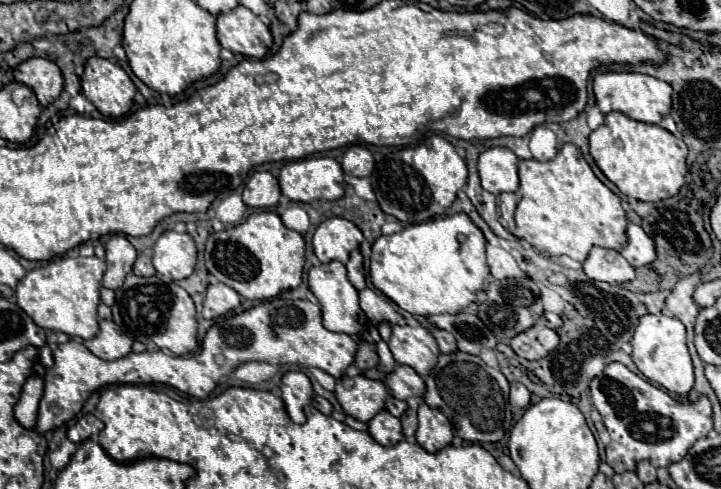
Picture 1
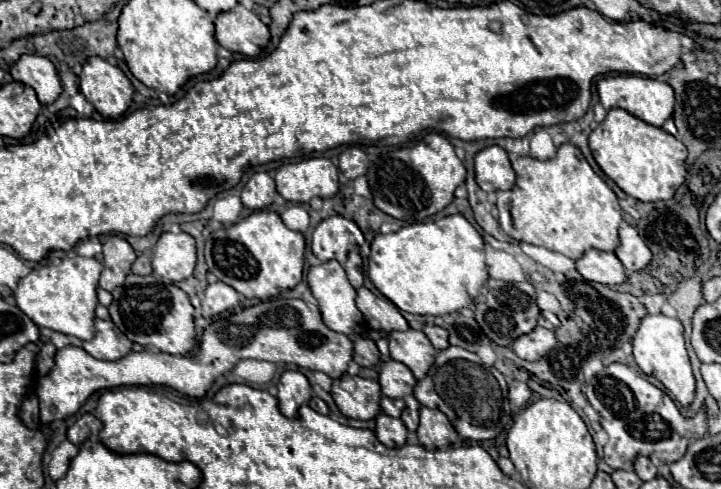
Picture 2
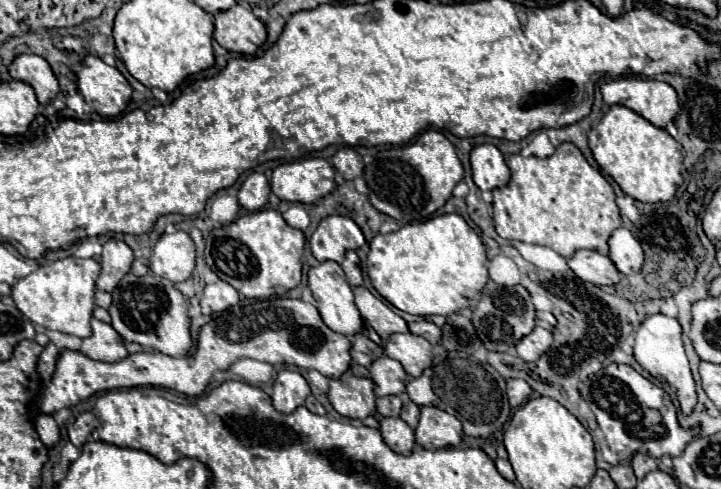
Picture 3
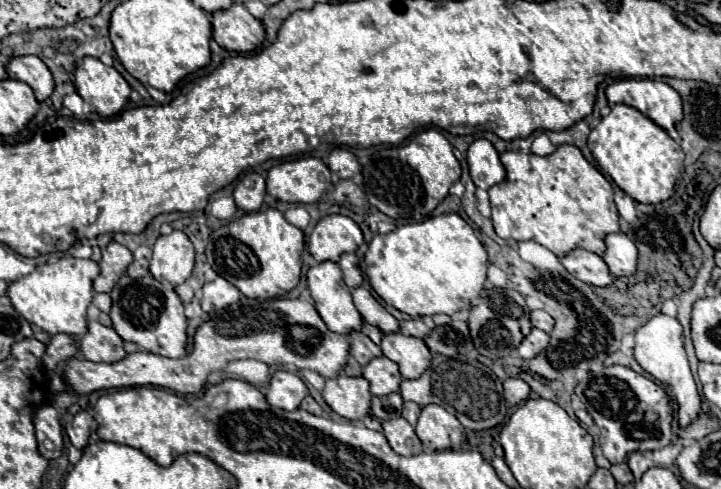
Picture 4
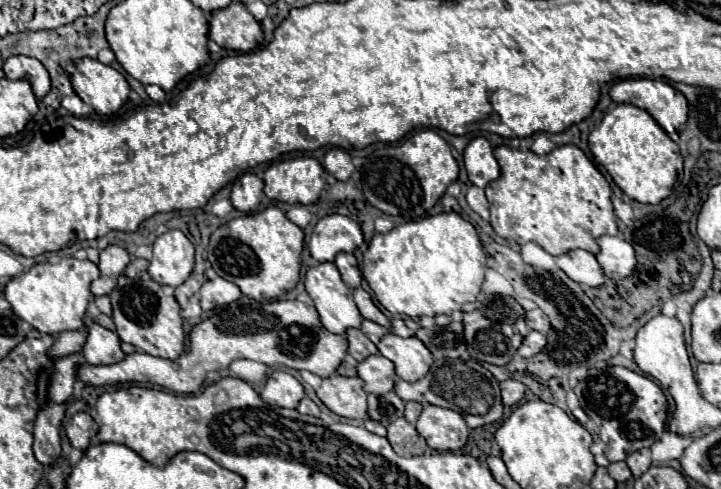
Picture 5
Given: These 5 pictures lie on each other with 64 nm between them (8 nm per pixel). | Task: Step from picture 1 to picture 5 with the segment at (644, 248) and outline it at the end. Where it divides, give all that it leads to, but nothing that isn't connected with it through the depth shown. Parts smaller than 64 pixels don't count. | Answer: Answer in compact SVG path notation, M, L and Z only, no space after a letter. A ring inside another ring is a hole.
M600 236L596 244L600 246L596 260L606 278L618 280L618 278L630 276L630 272L636 266L636 256L634 256L634 248L628 242L624 242L624 238Z

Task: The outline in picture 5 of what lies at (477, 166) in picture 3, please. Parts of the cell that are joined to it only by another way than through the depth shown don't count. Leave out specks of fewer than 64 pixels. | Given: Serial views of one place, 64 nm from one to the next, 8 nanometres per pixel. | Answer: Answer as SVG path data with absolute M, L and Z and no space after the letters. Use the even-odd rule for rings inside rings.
M484 136L474 138L464 150L464 164L468 178L474 186L484 188L488 182L500 176L500 166L492 154L492 146Z

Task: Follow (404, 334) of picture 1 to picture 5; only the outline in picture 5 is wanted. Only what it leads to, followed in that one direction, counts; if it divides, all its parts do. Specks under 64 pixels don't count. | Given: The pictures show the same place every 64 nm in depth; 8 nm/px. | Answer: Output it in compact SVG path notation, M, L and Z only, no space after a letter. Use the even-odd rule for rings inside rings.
M390 332L378 342L378 352L394 364L396 376L406 382L424 378L432 366L430 352L418 338L400 338Z

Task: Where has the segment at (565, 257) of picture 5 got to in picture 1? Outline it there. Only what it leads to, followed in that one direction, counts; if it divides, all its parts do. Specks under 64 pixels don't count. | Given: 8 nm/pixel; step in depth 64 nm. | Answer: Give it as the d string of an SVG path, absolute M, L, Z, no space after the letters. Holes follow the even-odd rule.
M592 248L588 258L582 262L582 270L590 280L608 284L622 284L634 278L634 268L616 252L606 248Z

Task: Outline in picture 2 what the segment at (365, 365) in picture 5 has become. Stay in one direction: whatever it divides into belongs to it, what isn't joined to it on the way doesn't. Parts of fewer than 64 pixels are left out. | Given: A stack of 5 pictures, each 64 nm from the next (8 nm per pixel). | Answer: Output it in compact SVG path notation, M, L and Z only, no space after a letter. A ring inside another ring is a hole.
M384 360L384 362L380 362L378 382L380 382L382 396L402 398L404 394L412 392L412 386L416 384L416 378L412 376L412 372L402 362Z

